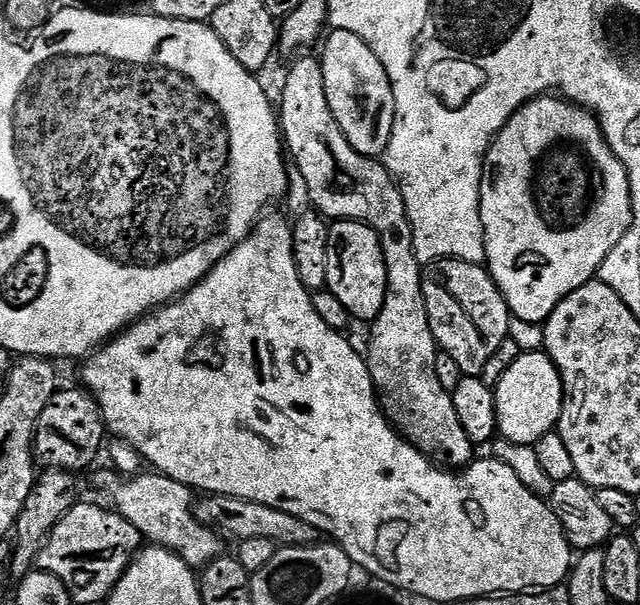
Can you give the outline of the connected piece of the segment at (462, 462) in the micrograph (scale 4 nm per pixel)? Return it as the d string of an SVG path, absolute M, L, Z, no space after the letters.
M310 55L294 59L299 61L292 62L286 73L286 82L282 85L282 106L277 106L276 116L285 152L292 165L294 160L294 165L310 192L310 201L314 204L311 206L327 219L359 221L371 225L382 244L388 271L388 291L384 295L384 307L380 315L369 326L370 346L364 349L366 366L370 369L370 378L374 384L374 396L386 420L398 430L402 440L410 442L435 465L450 471L461 471L475 460L476 447L470 442L468 435L464 435L464 427L460 427L451 390L444 388L440 379L436 379L436 355L440 350L434 342L432 327L428 323L422 290L424 265L414 250L414 236L402 192L381 160L360 155L360 151L356 151L354 145L348 143L340 123L336 123L336 115L332 115L327 70L321 60L318 62L316 58L306 56Z

